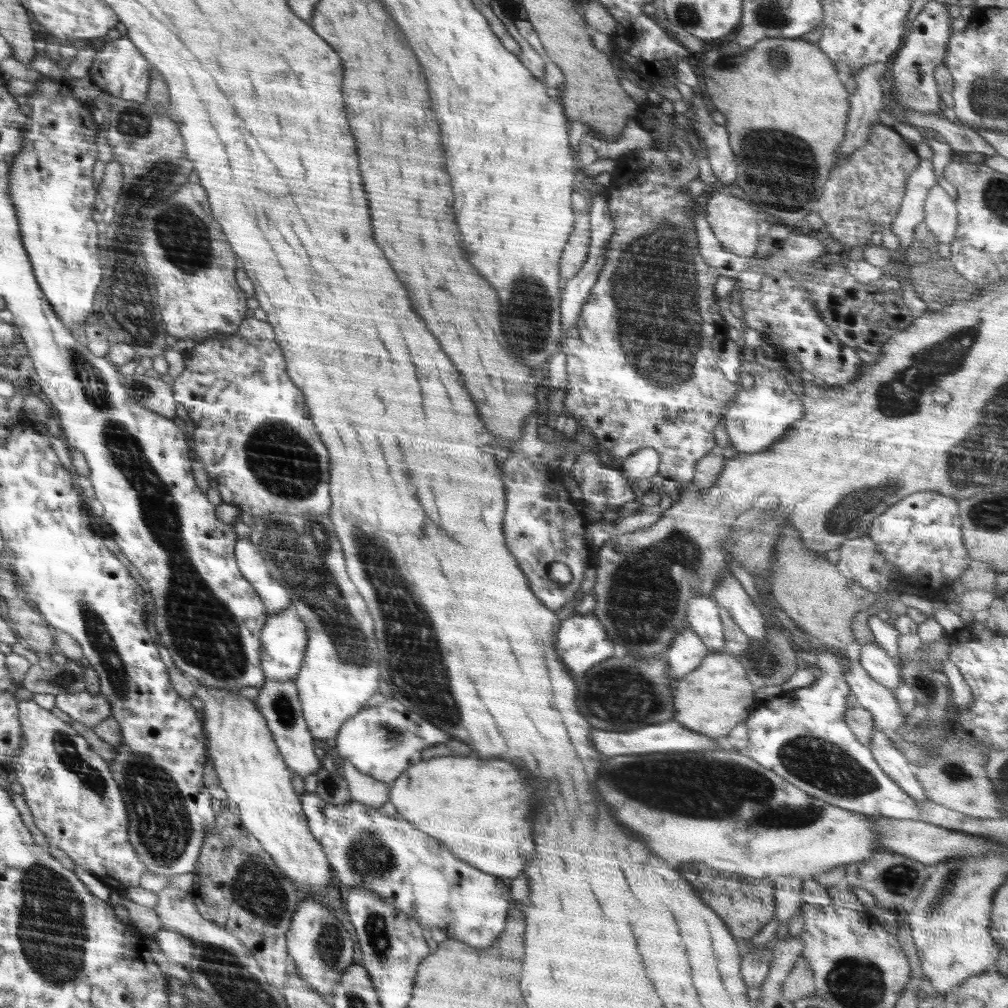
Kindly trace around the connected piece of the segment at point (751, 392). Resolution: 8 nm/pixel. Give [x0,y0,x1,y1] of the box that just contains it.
[724,369,804,454]

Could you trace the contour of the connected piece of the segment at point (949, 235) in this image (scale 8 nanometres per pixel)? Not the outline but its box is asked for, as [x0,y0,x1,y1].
[923,183,958,244]

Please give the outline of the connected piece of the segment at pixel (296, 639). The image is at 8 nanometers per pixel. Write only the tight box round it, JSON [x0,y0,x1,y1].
[260,604,306,682]

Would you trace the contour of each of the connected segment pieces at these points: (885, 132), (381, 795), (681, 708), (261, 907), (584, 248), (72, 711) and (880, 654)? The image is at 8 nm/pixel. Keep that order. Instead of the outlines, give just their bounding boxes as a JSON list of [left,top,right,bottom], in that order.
[[814,122,921,250],[340,760,389,808],[674,652,757,739],[190,810,300,992],[560,190,591,281],[55,690,112,727],[859,643,901,692]]

